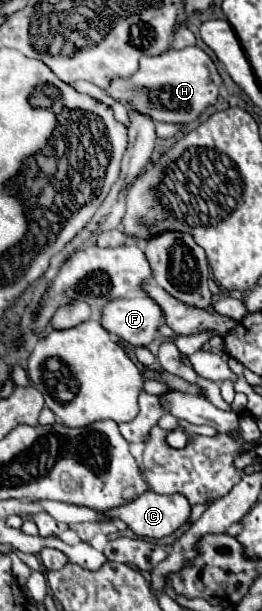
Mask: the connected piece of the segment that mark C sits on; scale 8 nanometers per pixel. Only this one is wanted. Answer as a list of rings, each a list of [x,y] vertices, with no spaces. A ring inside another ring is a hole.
[[[145,491],[143,495],[139,495],[131,503],[123,503],[119,507],[107,509],[103,515],[107,519],[121,519],[139,537],[161,539],[161,537],[171,535],[173,531],[177,531],[183,523],[187,523],[189,513],[191,513],[191,505],[183,495],[179,495],[179,493],[175,493],[175,495],[159,495],[159,493],[153,493],[153,491]]]

